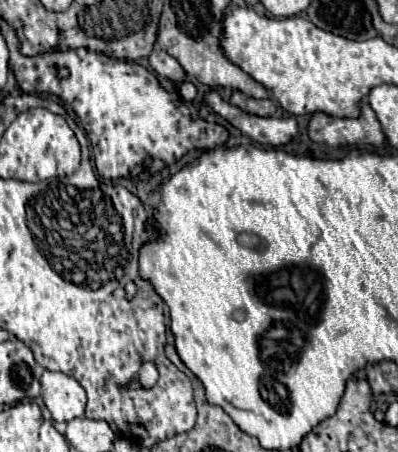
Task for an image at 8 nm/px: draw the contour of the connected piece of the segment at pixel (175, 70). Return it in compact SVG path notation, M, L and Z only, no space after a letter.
M154 47L154 51L150 53L148 61L150 61L152 69L154 69L158 75L162 75L162 77L166 77L166 79L170 79L170 81L174 81L174 83L182 83L182 81L186 79L186 73L184 73L184 69L180 67L180 63L176 63L176 59L172 59L172 57L170 57L166 51L162 51L160 47Z

